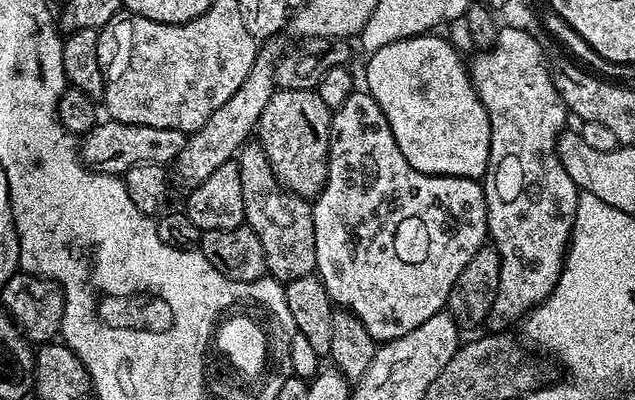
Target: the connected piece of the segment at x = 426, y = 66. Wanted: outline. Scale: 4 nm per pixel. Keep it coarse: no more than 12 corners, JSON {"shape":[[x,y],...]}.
{"shape":[[439,33],[367,55],[367,93],[423,174],[483,179],[490,120]]}

